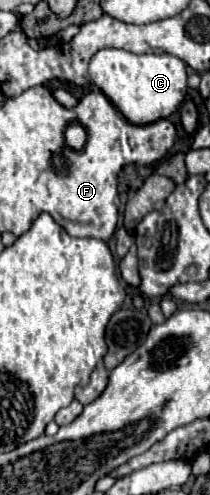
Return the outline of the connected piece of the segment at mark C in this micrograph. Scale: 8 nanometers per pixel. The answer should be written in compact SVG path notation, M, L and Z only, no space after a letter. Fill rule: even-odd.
M104 48L90 60L90 78L132 124L150 124L168 118L178 110L188 90L186 64L172 54L138 56L118 48Z

